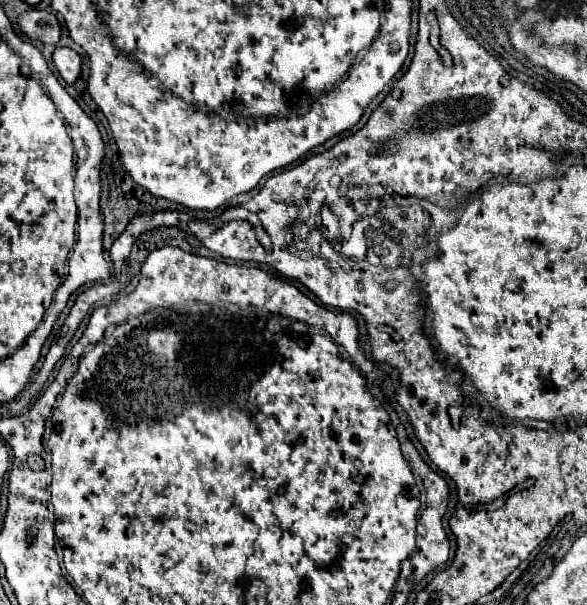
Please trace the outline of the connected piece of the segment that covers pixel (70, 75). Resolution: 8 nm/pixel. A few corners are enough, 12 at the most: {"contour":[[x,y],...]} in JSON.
{"contour":[[58,47],[52,61],[66,83],[80,75],[82,59],[68,47]]}

